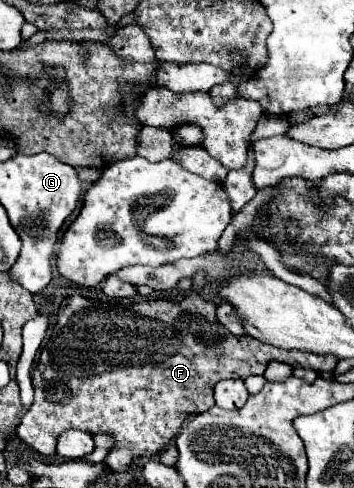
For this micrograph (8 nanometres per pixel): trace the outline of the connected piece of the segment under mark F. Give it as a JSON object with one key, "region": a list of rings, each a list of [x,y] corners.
{"region":[[[198,273],[198,277],[194,277],[194,283],[192,283],[192,289],[188,295],[174,295],[170,299],[156,299],[156,301],[134,301],[130,305],[120,305],[116,301],[102,301],[102,299],[88,299],[88,297],[82,297],[82,295],[72,295],[72,297],[66,297],[60,305],[60,313],[58,313],[58,321],[52,329],[52,335],[48,339],[48,343],[44,345],[40,357],[38,357],[38,363],[34,367],[34,373],[32,373],[32,385],[34,385],[34,403],[32,407],[24,413],[24,423],[18,425],[16,429],[16,435],[28,445],[32,447],[36,453],[40,455],[56,455],[56,439],[62,431],[66,429],[80,429],[80,431],[88,431],[88,433],[110,433],[114,435],[116,439],[116,447],[110,451],[110,455],[106,457],[106,463],[112,471],[124,471],[134,457],[154,457],[156,453],[162,451],[164,445],[170,443],[172,437],[178,435],[180,431],[180,425],[184,423],[184,419],[188,415],[194,415],[194,413],[200,413],[200,411],[206,411],[210,407],[214,407],[214,397],[212,397],[212,387],[214,383],[222,381],[222,379],[246,379],[248,375],[264,375],[266,367],[270,361],[282,361],[282,363],[288,363],[288,365],[302,365],[302,367],[310,367],[314,371],[334,371],[336,363],[332,357],[318,357],[314,353],[298,353],[298,351],[284,351],[284,349],[274,349],[272,345],[266,345],[266,343],[260,343],[256,341],[254,337],[250,335],[242,335],[242,337],[236,337],[232,333],[228,333],[224,329],[224,325],[216,319],[216,305],[212,301],[206,301],[198,291],[206,287],[206,279]]]}

